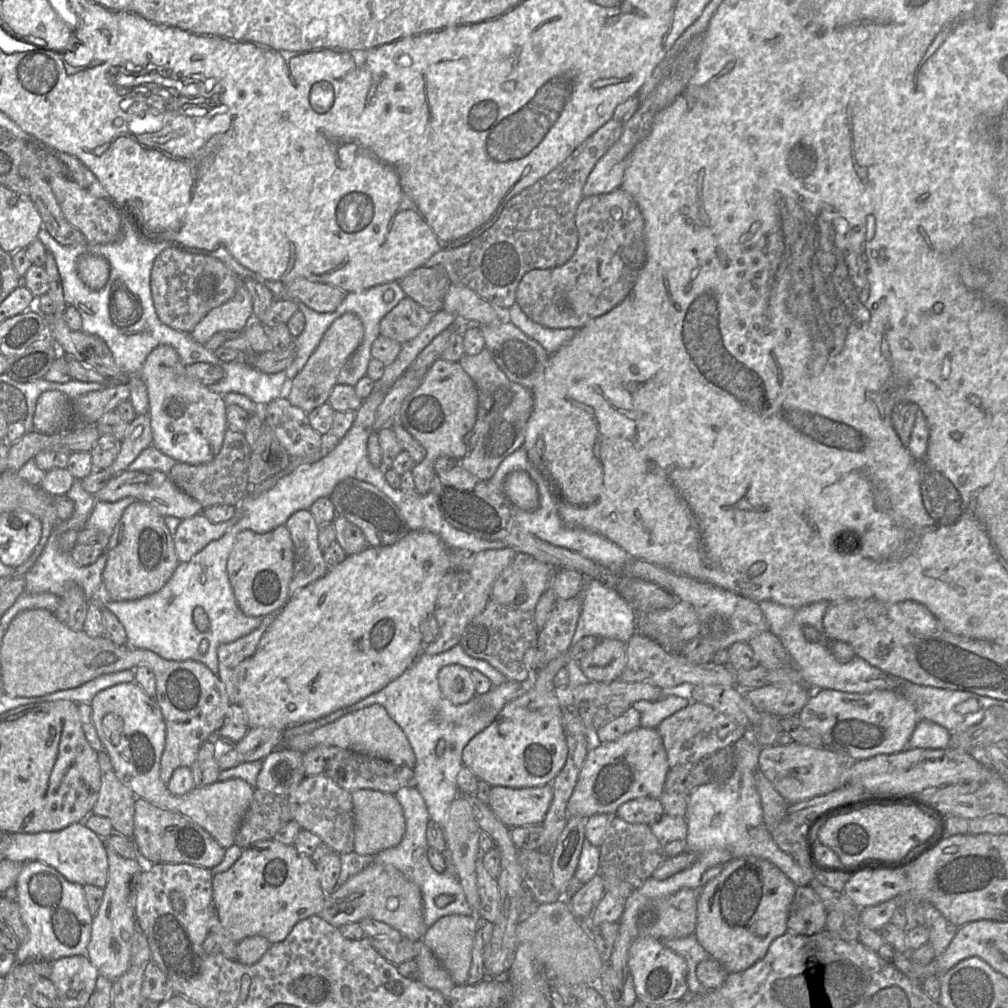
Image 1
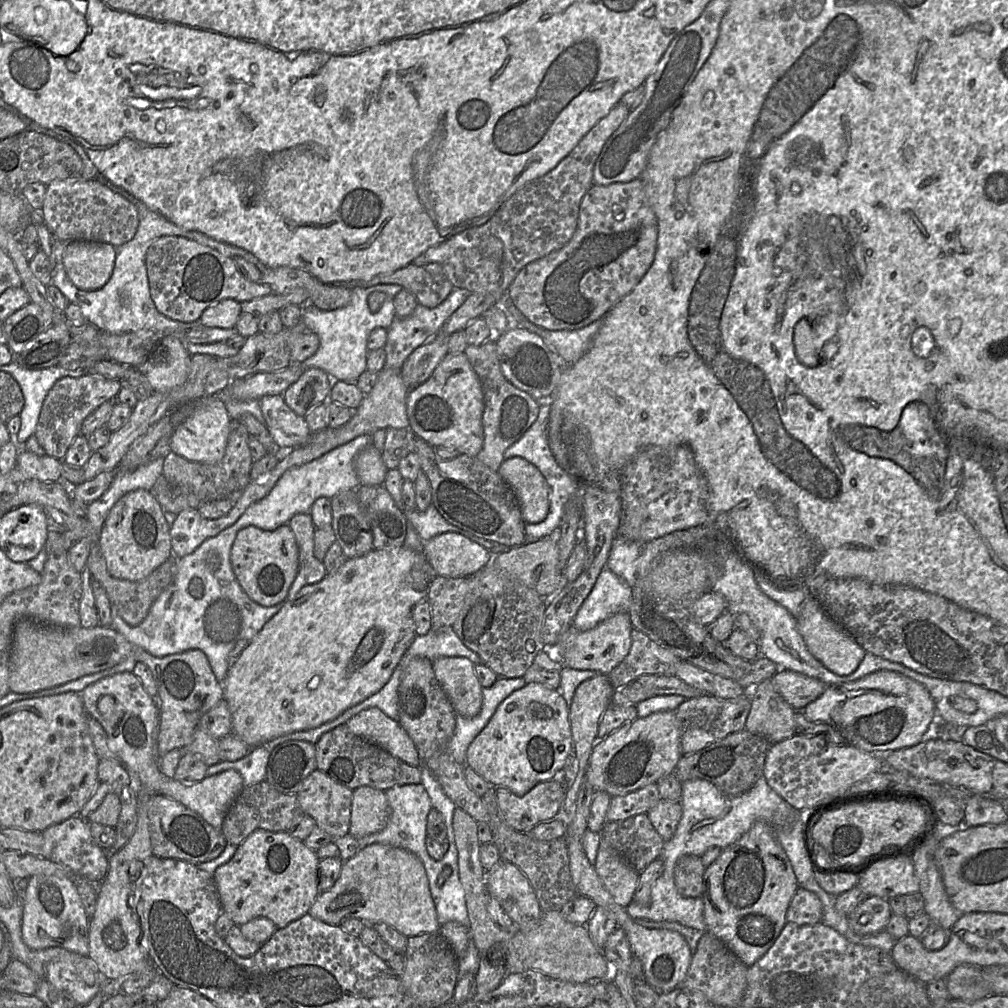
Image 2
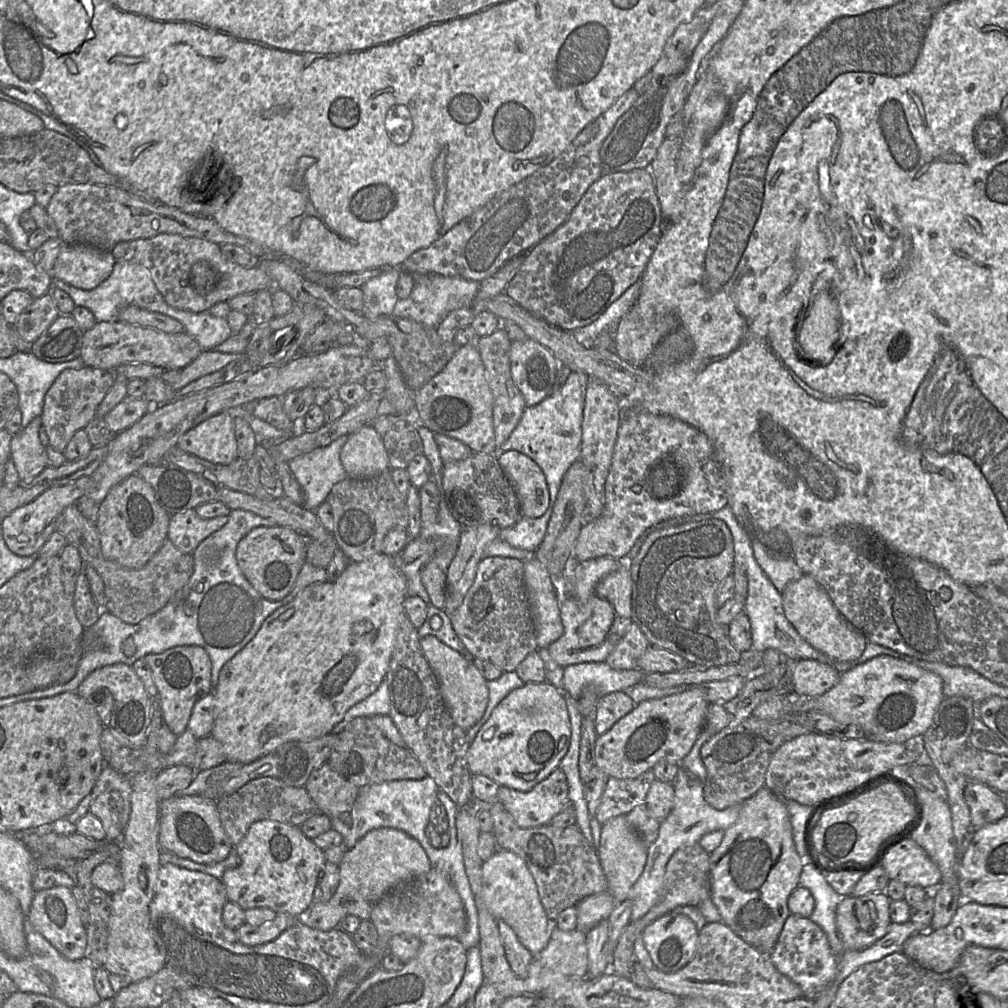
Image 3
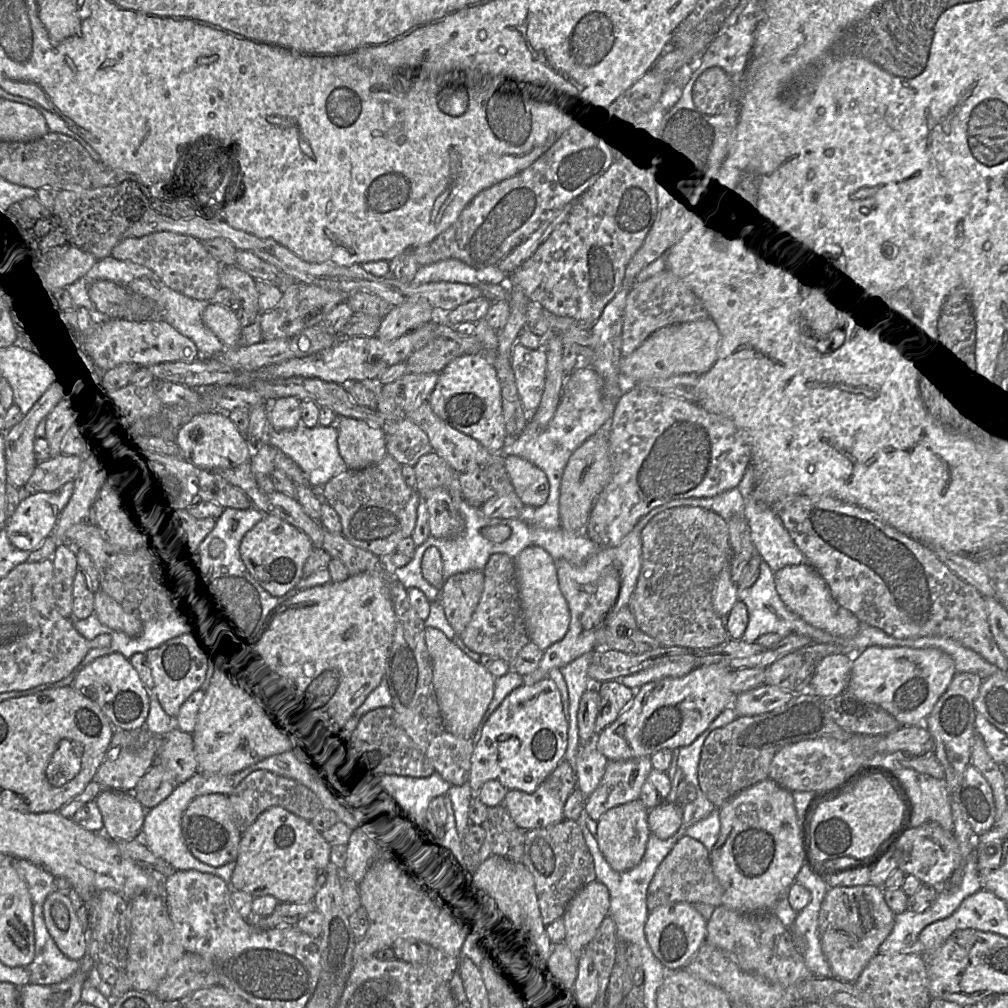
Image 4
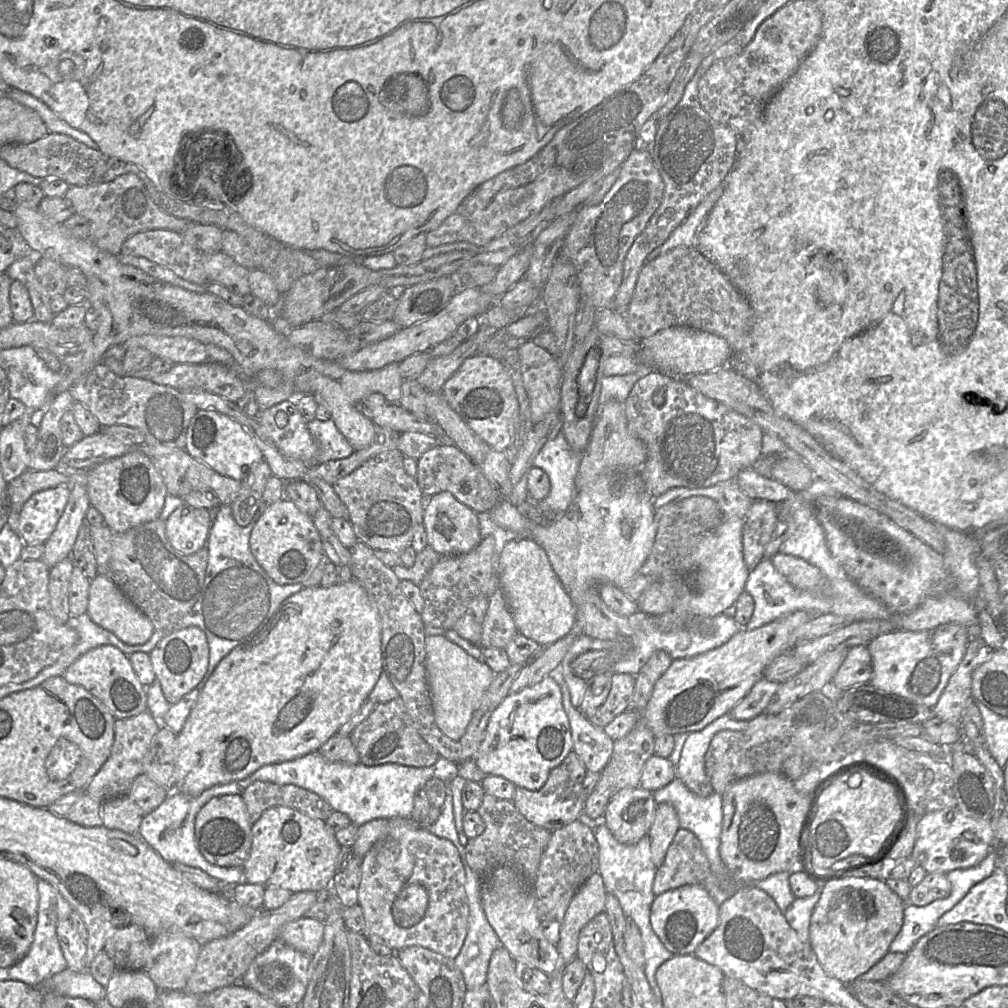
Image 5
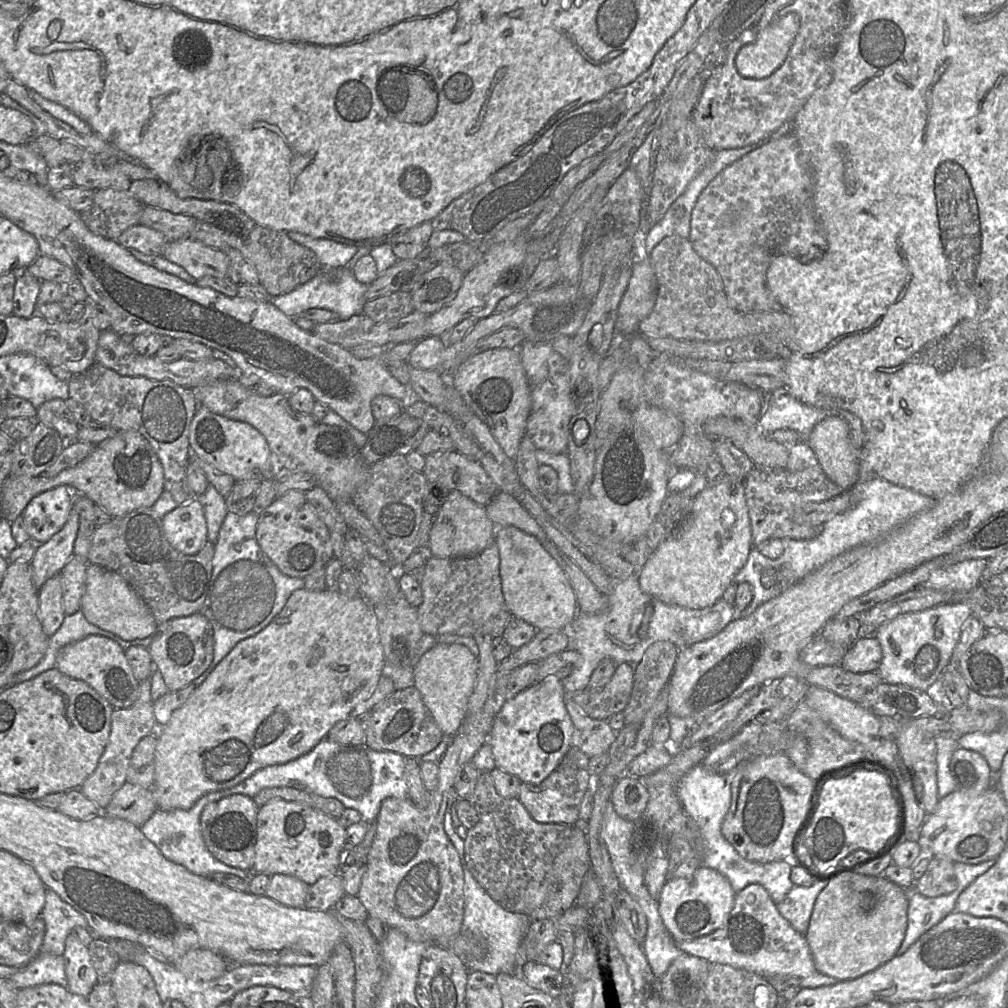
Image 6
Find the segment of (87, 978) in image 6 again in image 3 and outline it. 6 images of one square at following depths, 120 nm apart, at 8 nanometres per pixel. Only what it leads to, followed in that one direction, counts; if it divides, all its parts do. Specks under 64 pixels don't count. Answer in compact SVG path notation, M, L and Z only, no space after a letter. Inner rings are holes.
M64 886L36 891L30 906L28 920L64 957L80 960L87 956L86 925L70 888Z

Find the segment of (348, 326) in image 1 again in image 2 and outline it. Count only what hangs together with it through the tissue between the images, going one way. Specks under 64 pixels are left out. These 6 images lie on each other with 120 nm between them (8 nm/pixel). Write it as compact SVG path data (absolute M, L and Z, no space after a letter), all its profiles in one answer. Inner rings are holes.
M308 368L281 395L291 410L304 417L316 406L328 401L333 381L324 370Z

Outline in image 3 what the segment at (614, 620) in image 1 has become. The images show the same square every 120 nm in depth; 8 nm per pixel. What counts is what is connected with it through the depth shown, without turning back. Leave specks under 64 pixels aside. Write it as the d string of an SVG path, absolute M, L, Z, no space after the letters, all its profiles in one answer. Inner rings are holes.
M572 552L563 574L565 593L585 602L594 593L598 582L619 569L620 563L621 560L608 556L578 562Z

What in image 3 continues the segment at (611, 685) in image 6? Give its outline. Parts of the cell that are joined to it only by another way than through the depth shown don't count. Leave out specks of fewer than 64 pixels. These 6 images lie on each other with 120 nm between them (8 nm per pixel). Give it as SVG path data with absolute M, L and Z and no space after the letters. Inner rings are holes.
M615 691L601 696L594 721L597 735L611 729L619 719L631 712L635 705L625 691Z

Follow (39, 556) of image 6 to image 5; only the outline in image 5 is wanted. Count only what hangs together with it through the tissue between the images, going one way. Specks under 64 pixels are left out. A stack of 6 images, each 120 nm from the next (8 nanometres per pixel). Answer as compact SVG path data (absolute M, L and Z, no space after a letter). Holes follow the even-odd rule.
M72 484L66 507L56 525L55 530L44 543L44 553L41 558L51 569L63 559L70 557L79 530L85 520L90 501L86 486Z

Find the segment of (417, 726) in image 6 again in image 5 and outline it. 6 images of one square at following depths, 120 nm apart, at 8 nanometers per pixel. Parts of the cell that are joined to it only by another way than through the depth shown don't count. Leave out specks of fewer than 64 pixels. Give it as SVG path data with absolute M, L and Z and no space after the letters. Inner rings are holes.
M399 696L377 704L372 713L351 732L349 738L359 755L360 763L366 766L396 763L411 767L431 767L440 757L416 731Z

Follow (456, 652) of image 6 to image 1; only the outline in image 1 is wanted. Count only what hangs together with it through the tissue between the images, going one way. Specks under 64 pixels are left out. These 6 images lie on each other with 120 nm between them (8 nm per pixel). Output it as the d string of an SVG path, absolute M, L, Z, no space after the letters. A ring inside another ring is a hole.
M460 664L442 667L437 678L443 696L453 704L465 704L476 695L469 669Z

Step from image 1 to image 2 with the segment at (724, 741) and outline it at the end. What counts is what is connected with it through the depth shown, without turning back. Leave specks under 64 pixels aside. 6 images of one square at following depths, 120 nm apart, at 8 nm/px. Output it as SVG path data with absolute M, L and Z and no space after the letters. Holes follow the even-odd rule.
M747 692L732 699L720 699L710 695L686 698L675 710L682 755L700 751L729 734L744 729L750 709L751 697Z

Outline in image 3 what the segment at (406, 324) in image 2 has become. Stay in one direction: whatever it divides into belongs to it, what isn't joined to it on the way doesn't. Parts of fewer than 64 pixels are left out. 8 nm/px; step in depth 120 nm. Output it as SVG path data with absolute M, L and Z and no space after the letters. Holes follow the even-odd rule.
M424 274L416 278L411 294L406 299L398 299L392 314L408 318L426 328L436 328L451 311L470 306L475 299L480 282L461 277L446 277L439 274Z

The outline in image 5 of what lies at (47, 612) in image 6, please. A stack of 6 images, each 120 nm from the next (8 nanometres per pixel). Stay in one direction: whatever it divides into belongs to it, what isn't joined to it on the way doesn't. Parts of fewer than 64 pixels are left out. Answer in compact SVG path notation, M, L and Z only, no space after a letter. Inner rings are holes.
M67 557L50 569L48 590L51 611L57 622L65 624L69 615L69 585L74 564Z

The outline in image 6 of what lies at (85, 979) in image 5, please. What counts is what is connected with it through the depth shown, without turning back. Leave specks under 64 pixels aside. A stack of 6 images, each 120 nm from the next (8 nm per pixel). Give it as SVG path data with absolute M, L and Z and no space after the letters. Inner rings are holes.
M39 954L20 971L4 979L9 979L17 988L53 983L68 989L63 955Z

